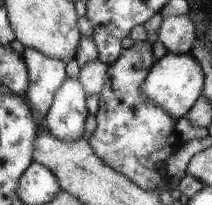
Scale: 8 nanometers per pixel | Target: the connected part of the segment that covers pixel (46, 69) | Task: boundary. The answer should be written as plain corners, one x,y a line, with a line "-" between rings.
24,49
23,59
30,71
30,89
27,90
29,101
35,117
45,117
57,89
67,79
66,63
55,57
47,57
39,51

